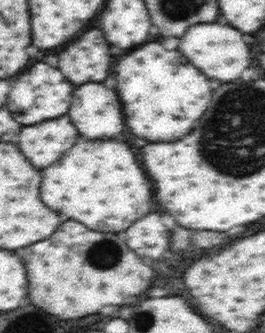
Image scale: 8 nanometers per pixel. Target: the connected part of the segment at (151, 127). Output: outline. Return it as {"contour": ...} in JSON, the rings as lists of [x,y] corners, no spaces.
{"contour":[[[148,42],[132,50],[116,64],[118,90],[130,132],[150,142],[180,140],[206,112],[218,80],[210,80],[178,50],[166,50],[160,42]]]}

